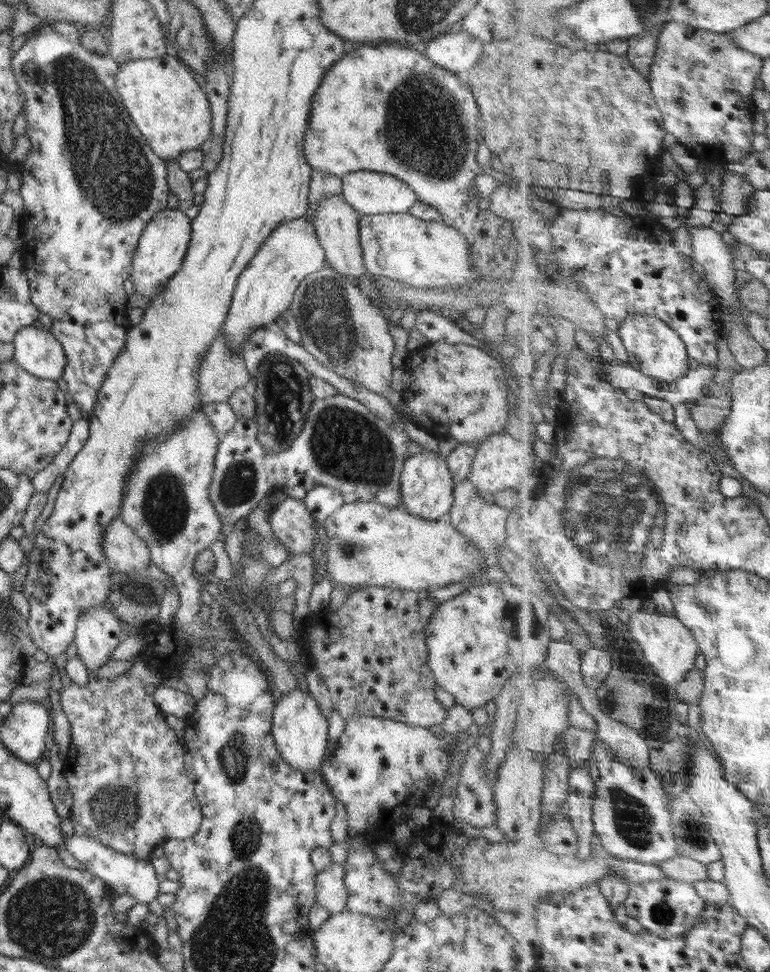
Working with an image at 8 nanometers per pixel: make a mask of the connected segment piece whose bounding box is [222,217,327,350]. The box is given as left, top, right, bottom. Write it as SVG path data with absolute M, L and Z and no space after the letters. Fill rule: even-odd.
M306 217L280 223L266 237L244 272L238 276L232 305L223 324L222 334L231 350L241 350L241 345L252 328L262 328L276 321L282 312L288 311L298 285L308 276L327 266L324 247L318 241L313 221Z

